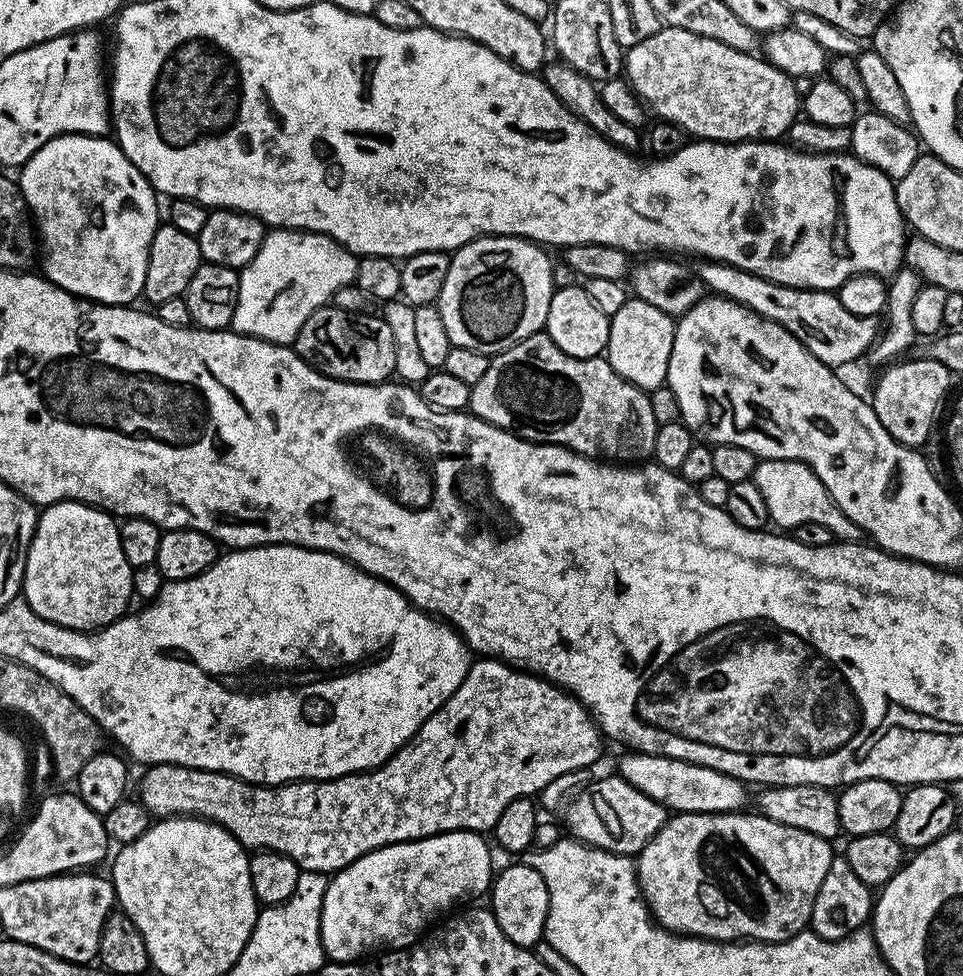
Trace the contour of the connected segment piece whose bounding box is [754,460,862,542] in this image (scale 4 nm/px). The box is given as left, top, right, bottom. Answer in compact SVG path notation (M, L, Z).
M760 460L756 465L754 477L758 490L762 490L762 498L766 498L766 510L768 519L777 529L791 530L802 526L802 522L822 522L832 531L833 537L840 542L856 542L861 539L862 533L846 514L836 506L830 498L826 486L814 474L812 468L808 468L797 460Z

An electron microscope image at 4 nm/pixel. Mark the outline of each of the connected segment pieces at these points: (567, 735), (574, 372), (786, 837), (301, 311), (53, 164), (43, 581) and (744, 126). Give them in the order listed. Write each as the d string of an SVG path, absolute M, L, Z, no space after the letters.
M480 658L469 667L466 678L461 680L457 688L453 688L451 696L445 699L443 706L433 716L426 718L426 722L416 731L416 735L398 749L385 764L373 768L370 772L355 772L349 776L339 776L336 780L296 780L293 784L269 786L251 784L245 780L239 780L236 776L227 776L225 772L183 768L177 764L154 764L145 771L148 773L140 780L138 799L143 802L146 810L151 812L153 817L190 816L197 820L209 820L212 824L225 828L246 850L267 850L286 854L303 871L335 874L343 870L344 867L350 866L356 859L362 858L367 852L376 851L380 847L388 847L391 844L426 839L428 836L452 831L491 833L496 827L498 818L502 818L502 810L506 810L506 806L510 806L510 802L523 796L535 797L544 787L550 785L550 782L564 774L578 771L579 768L592 768L595 765L595 760L600 756L600 740L602 741L602 733L597 728L592 715L569 692L564 691L557 684L543 680L541 676L534 676L530 672L513 668L511 664L505 664L502 660Z
M544 330L489 359L486 374L472 385L468 408L479 420L513 432L523 440L531 440L534 444L557 444L579 456L599 458L604 462L647 461L654 450L658 427L654 410L650 410L650 395L645 389L635 388L629 380L621 378L603 355L574 358L566 354Z
M747 811L738 812L677 812L668 819L646 842L646 846L635 857L636 880L640 883L640 892L648 904L652 919L668 932L681 936L698 936L702 940L723 940L725 942L767 942L778 944L789 940L791 936L805 931L809 927L814 910L814 898L818 898L818 889L826 879L826 870L830 870L830 862L834 859L833 845L827 840L818 838L818 834L806 834L806 830L798 830L794 826L782 826L782 822L774 822L759 814L747 816Z
M272 228L265 235L258 254L254 254L254 258L245 268L239 269L238 306L234 310L231 331L271 344L291 345L298 330L302 330L302 322L306 322L306 318L310 318L314 310L325 307L343 284L355 284L357 270L356 253L349 248L343 248L332 236L302 232L299 228Z
M75 134L55 136L53 140L42 145L19 169L18 183L20 193L24 196L31 215L34 217L34 224L38 229L43 251L44 248L48 251L44 256L44 269L42 269L43 275L47 279L51 280L53 284L57 284L62 290L72 293L73 296L91 300L97 304L128 306L133 303L132 299L135 296L139 297L143 293L144 283L146 282L146 266L150 254L150 242L154 238L158 227L158 219L156 220L158 193L152 187L151 182L138 170L138 166L134 166L134 162L130 162L130 158L126 158L126 154L120 149L115 139L105 138L104 136L78 136Z
M61 500L59 504L47 505L37 515L36 529L28 547L24 567L22 598L46 622L54 622L75 632L94 632L113 624L129 611L128 603L134 600L132 577L134 569L122 554L120 529L109 513L81 504L78 500Z
M661 27L660 31L650 34L646 42L638 42L638 46L627 49L624 52L623 75L628 85L636 92L636 97L644 103L649 113L656 115L657 121L678 126L689 137L698 140L717 140L723 144L738 144L745 140L766 140L776 142L789 131L789 128L798 119L798 113L802 108L802 98L796 93L796 82L791 76L787 76L782 70L778 70L769 60L761 58L751 52L739 52L722 42L714 42L714 38L702 38L698 34L690 34L690 30L678 30L677 28Z

